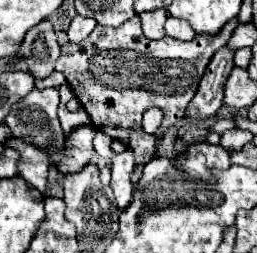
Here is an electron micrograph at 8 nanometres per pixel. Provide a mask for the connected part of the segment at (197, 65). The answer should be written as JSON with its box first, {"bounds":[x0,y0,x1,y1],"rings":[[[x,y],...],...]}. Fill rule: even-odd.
{"bounds":[56,16,236,164],"rings":[[[134,16],[122,28],[96,26],[86,40],[64,44],[56,70],[66,76],[78,102],[88,112],[92,126],[130,148],[136,164],[146,164],[156,154],[156,142],[184,116],[208,62],[214,52],[226,46],[236,26],[234,18],[222,28],[220,36],[196,36],[190,42],[180,42],[170,36],[148,40],[140,28],[140,16]],[[152,106],[164,112],[164,120],[156,134],[146,134],[142,130],[142,112]]]}

